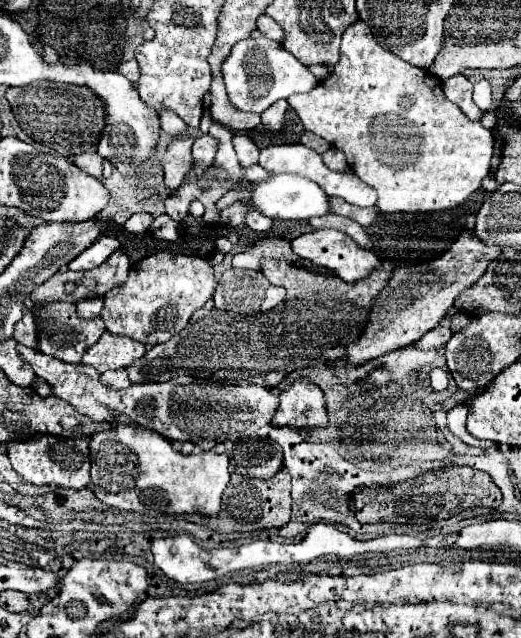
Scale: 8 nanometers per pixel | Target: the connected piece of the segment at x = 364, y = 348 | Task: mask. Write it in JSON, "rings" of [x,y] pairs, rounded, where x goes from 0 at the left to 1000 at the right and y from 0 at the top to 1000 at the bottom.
{"rings":[[[893,364],[839,408],[804,414],[800,420],[758,423],[747,448],[731,458],[731,467],[724,467],[724,480],[716,480],[716,492],[708,498],[701,524],[685,539],[670,542],[666,552],[670,574],[701,571],[731,555],[800,536],[816,520],[835,514],[854,498],[877,461],[908,448],[908,442],[916,442],[916,436],[931,429],[939,411],[946,411],[958,401],[962,401],[958,386],[923,386],[912,367]]]}

